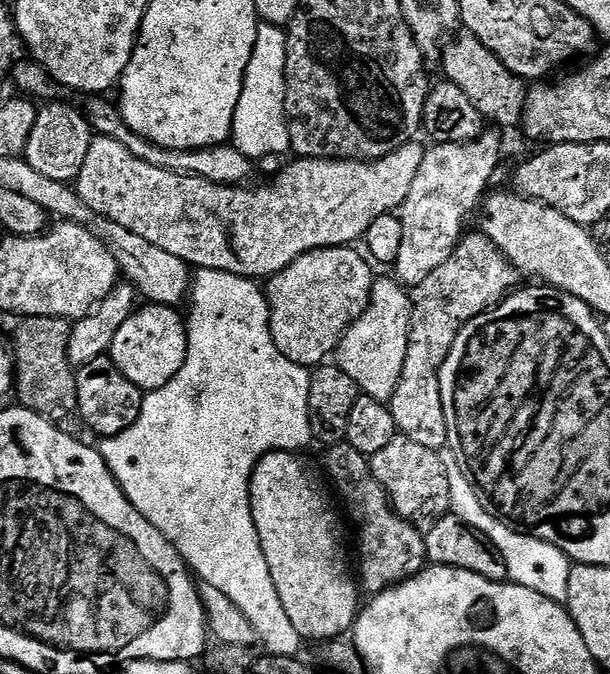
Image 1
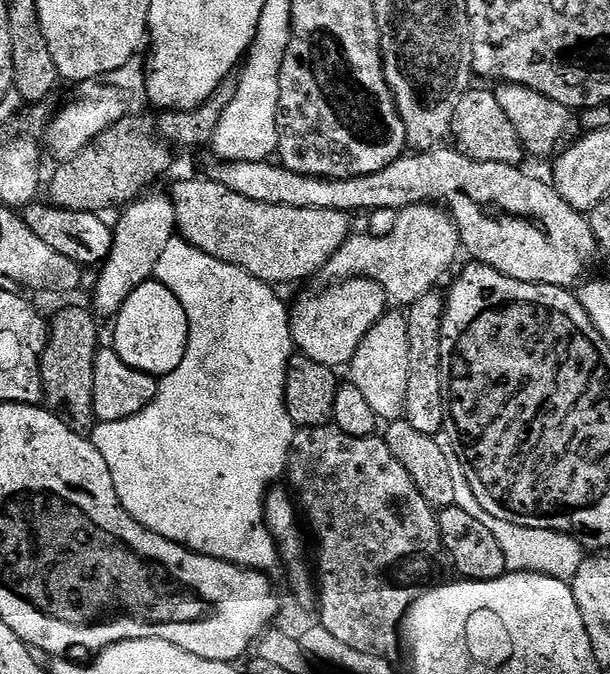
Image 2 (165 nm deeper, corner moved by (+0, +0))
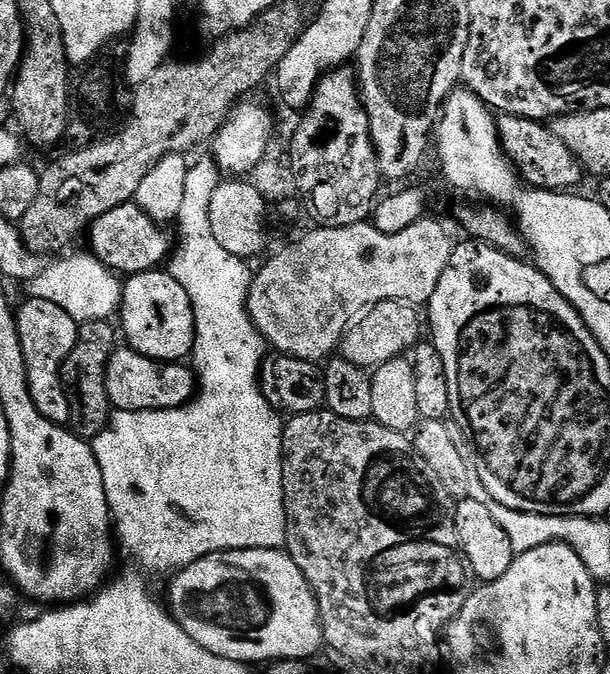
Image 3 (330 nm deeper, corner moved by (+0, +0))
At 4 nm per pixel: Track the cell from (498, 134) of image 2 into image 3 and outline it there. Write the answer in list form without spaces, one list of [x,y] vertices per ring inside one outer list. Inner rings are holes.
[[[501,115],[496,121],[496,133],[500,136],[500,144],[513,168],[520,174],[520,179],[529,187],[544,188],[547,192],[563,192],[576,190],[586,180],[584,167],[570,152],[570,146],[554,134],[547,123],[521,116]]]

